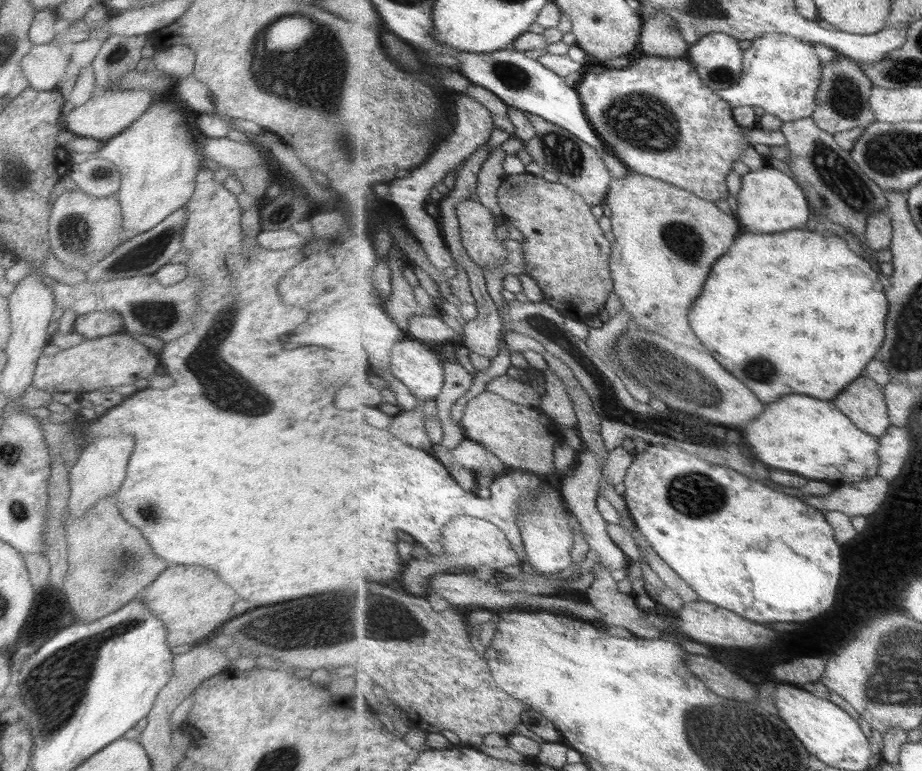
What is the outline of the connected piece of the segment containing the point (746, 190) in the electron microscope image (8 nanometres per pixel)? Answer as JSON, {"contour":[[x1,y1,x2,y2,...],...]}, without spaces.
{"contour":[[769,165,762,170,746,173,742,176,742,182,736,213,742,228,750,232,774,234,774,232,804,228,810,222,812,216,810,198,799,181,796,182,788,174]]}

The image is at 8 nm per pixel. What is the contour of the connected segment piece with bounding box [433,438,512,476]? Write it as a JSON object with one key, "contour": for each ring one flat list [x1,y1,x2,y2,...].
{"contour":[[466,438,454,450,447,449,438,443,435,443,433,448,445,466,451,467,455,464,464,468,470,468,470,470,476,473,483,472,483,470,491,470,494,472,494,476,500,473,508,474,512,469,489,448,472,439]]}

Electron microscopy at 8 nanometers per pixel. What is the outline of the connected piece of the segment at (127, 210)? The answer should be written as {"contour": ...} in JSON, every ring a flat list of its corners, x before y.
{"contour":[[154,100,142,114,128,128,103,143,97,157,114,163,121,174,121,185,117,192,123,212,124,238,122,242,130,240,142,232,148,232,156,224,160,224,164,218,168,218,174,210,182,208,192,197,195,191,198,169,205,162,197,154,194,144,194,131,189,130,188,120,184,117,184,110,178,108,176,103,170,100]]}

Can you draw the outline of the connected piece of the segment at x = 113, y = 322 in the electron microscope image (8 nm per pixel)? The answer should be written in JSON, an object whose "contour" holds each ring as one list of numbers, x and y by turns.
{"contour":[[96,311,77,315,74,332,84,335,86,339,124,332,124,317,116,311]]}

